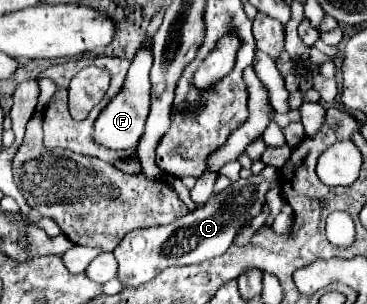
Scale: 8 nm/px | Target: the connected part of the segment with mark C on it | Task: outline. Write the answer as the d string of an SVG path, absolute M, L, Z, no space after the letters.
M265 167L259 175L237 179L221 193L213 193L207 203L199 205L195 211L173 221L171 225L147 227L127 233L113 249L119 265L119 279L127 287L137 287L171 265L193 265L223 255L231 247L239 227L249 217L257 217L263 211L265 193L275 185L279 185L279 171L275 167Z

